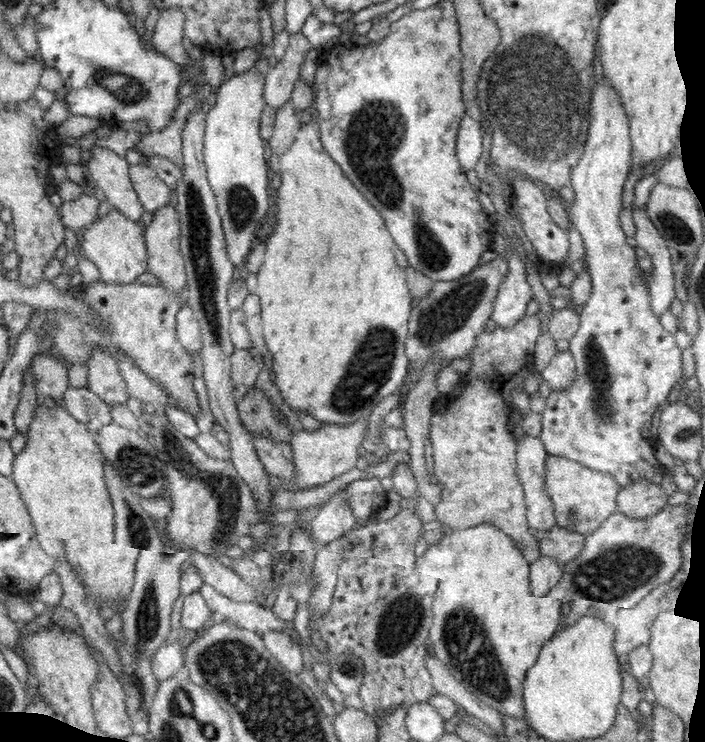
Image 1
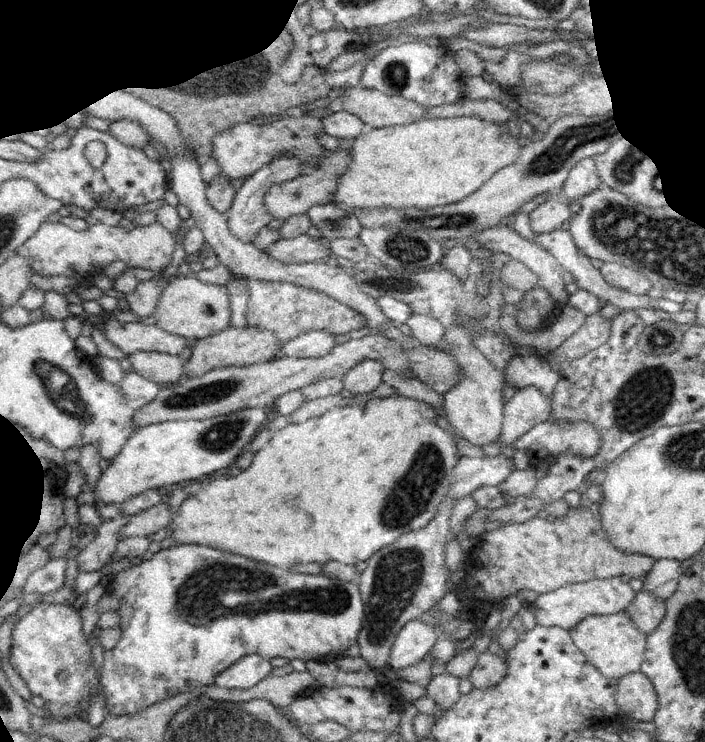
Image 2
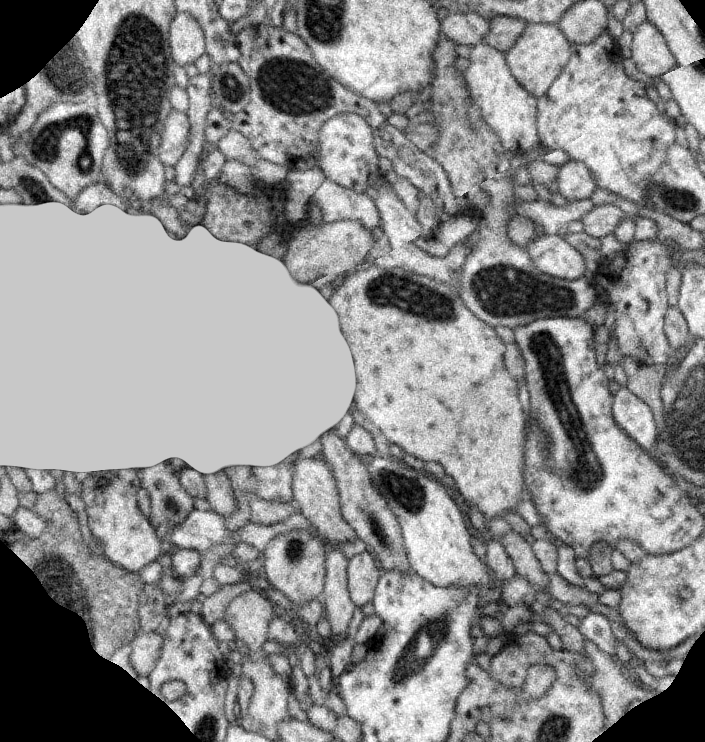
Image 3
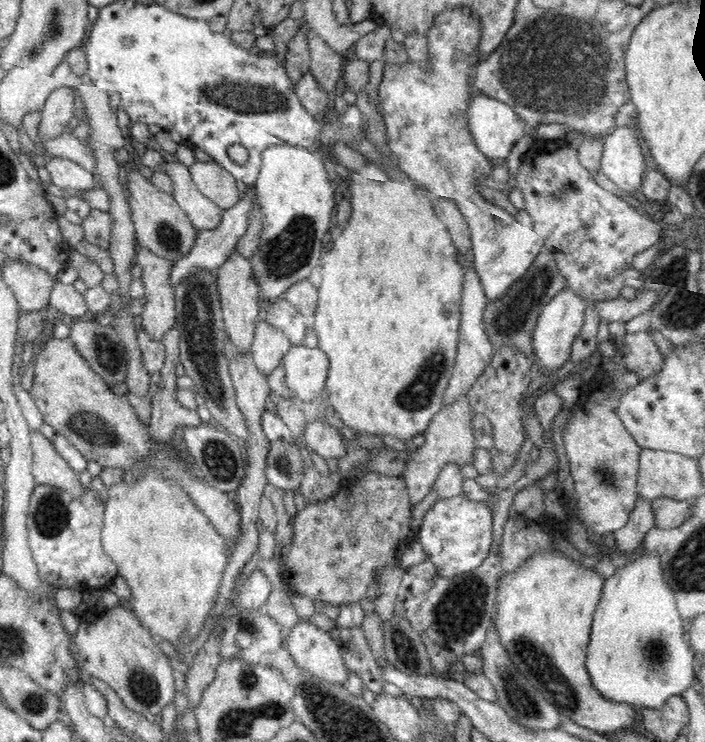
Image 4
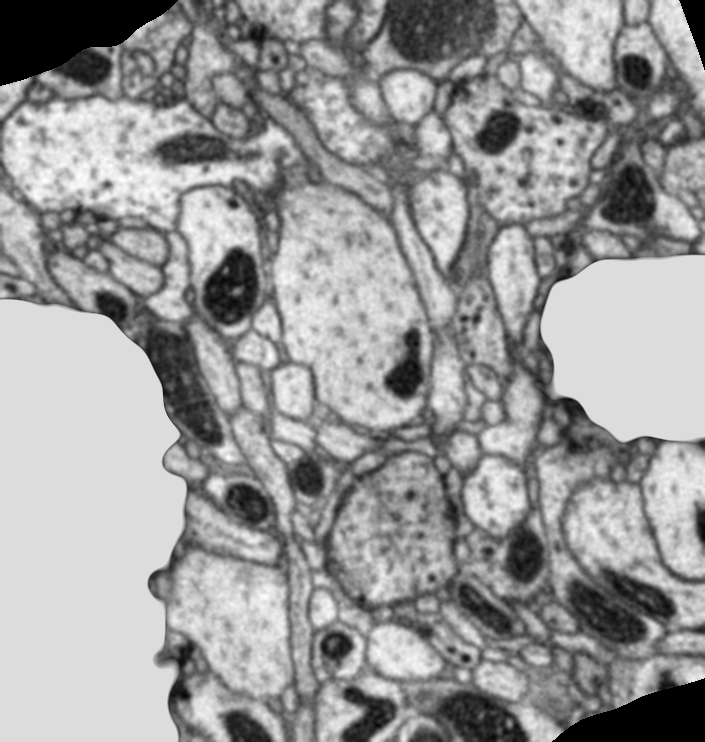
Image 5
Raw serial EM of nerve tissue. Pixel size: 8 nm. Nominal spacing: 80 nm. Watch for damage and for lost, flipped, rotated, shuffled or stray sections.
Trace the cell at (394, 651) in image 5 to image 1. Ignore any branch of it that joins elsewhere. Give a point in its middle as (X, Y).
(282, 647)

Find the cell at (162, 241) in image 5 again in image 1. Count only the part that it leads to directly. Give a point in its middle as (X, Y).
(154, 193)

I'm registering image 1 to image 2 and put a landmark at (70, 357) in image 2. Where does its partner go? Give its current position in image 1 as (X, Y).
(105, 111)

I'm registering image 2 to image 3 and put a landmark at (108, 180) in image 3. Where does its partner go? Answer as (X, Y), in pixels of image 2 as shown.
(599, 198)

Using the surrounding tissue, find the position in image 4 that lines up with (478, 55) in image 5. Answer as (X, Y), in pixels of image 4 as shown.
(569, 116)

